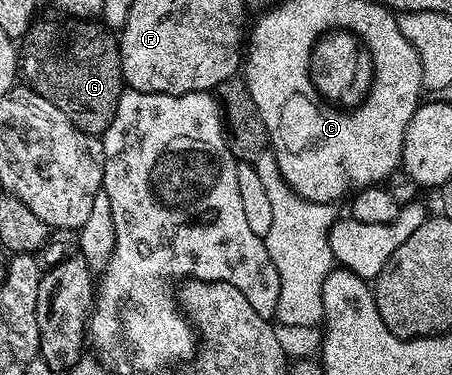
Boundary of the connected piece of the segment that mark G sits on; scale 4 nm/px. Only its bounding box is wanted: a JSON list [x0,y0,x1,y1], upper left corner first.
[21,16,125,136]

